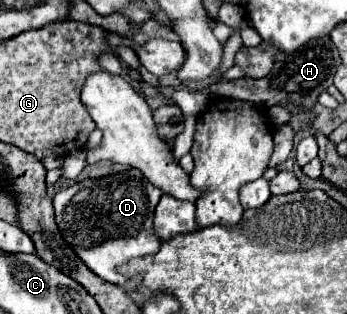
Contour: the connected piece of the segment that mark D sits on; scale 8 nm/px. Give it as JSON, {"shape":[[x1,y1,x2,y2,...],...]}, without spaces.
{"shape":[[119,172,103,178,85,178,53,196,55,222,73,248,73,252,103,280,121,286,127,294,133,294,141,282,139,276,127,280,117,274,115,268,129,258,155,254,159,250,159,238,153,230,153,212,161,198,161,190,141,178,141,172]]}

